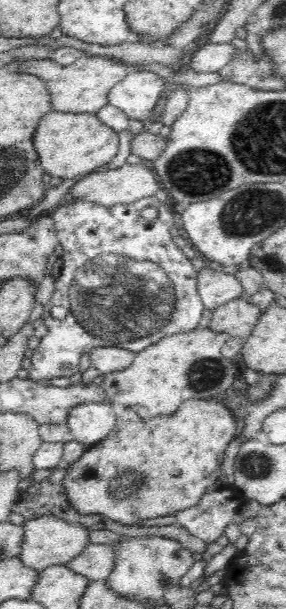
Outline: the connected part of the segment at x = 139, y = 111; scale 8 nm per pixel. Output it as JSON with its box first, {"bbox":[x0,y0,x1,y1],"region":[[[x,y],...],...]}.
{"bbox":[109,72,165,123],"region":[[[132,72],[110,90],[109,105],[133,120],[147,123],[165,90],[165,81],[158,74]]]}

